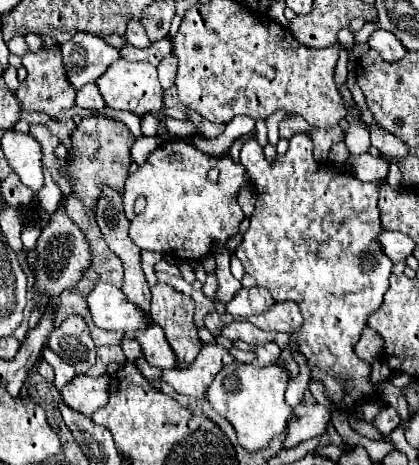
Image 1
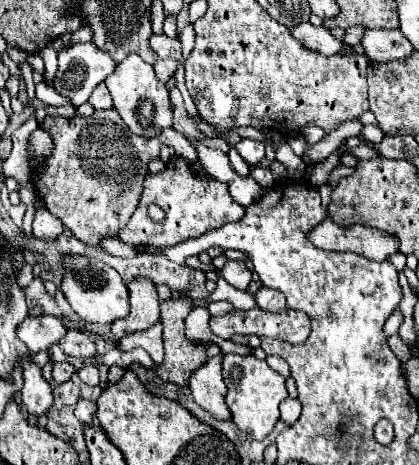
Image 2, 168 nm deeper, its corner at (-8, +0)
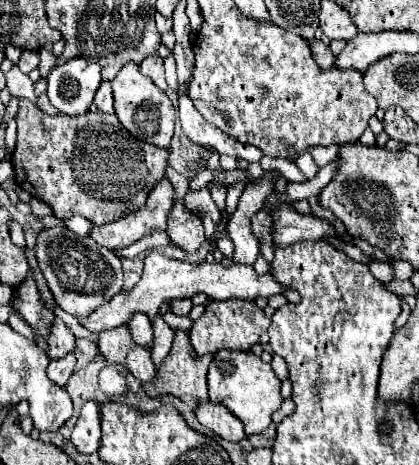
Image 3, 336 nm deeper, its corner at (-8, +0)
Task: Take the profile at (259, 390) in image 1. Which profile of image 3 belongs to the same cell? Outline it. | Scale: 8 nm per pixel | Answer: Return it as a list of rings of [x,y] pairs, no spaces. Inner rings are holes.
[[[216,351],[208,367],[208,391],[212,403],[228,407],[228,411],[244,423],[246,435],[262,433],[272,423],[272,413],[282,405],[280,379],[268,363],[262,363],[260,357],[250,351]]]

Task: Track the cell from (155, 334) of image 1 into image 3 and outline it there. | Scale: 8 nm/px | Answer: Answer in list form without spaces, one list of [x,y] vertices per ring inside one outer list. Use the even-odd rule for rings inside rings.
[[[136,313],[136,315],[132,315],[132,319],[126,325],[130,329],[130,335],[132,335],[134,343],[138,343],[146,349],[152,347],[152,323],[150,323],[148,315]]]

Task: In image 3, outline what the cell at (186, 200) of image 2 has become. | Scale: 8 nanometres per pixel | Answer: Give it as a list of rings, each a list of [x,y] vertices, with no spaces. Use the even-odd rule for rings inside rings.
[[[162,179],[150,191],[148,201],[140,211],[124,215],[114,223],[92,227],[90,237],[106,249],[128,247],[134,241],[148,235],[152,229],[164,231],[172,205],[174,205],[174,189],[168,179]]]

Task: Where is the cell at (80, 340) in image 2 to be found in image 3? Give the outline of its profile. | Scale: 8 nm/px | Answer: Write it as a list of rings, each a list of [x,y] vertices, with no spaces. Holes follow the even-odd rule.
[[[60,319],[52,321],[50,337],[48,337],[48,357],[50,359],[60,359],[70,351],[74,351],[74,335],[72,335],[72,331]]]

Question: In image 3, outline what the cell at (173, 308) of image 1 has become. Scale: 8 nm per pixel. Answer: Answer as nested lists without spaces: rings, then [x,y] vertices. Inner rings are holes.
[[[176,331],[174,345],[170,349],[170,355],[164,359],[160,369],[156,371],[156,377],[148,383],[142,383],[142,389],[148,397],[162,397],[162,395],[174,395],[180,401],[186,403],[190,411],[198,407],[198,403],[208,403],[208,387],[206,387],[206,373],[214,355],[207,354],[198,357],[190,345],[190,339],[184,331]]]

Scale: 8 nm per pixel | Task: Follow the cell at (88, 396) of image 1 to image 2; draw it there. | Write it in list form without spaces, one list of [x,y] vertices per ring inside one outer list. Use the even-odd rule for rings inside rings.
[[[80,399],[80,403],[76,405],[76,411],[74,411],[74,415],[78,417],[78,421],[84,423],[84,425],[92,423],[94,413],[96,413],[96,403],[88,401],[88,399]]]

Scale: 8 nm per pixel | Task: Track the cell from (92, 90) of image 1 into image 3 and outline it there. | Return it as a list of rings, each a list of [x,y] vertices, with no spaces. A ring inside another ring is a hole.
[[[102,83],[100,85],[100,89],[98,89],[98,93],[96,93],[96,97],[94,97],[94,103],[98,105],[98,109],[102,111],[102,113],[114,113],[114,107],[112,107],[112,89],[110,89],[110,83]]]

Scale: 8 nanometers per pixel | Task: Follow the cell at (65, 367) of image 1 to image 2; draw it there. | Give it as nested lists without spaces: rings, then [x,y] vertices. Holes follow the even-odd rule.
[[[82,365],[78,371],[78,377],[80,377],[80,381],[82,383],[86,383],[86,385],[90,385],[90,387],[96,387],[98,385],[98,369],[96,369],[96,365]]]

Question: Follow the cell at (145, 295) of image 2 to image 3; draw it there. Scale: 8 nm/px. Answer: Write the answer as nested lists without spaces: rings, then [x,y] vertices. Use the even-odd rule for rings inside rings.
[[[128,327],[102,331],[98,335],[98,347],[108,361],[126,367],[128,373],[140,381],[150,381],[156,375],[156,367],[152,365],[148,349],[132,341]]]

